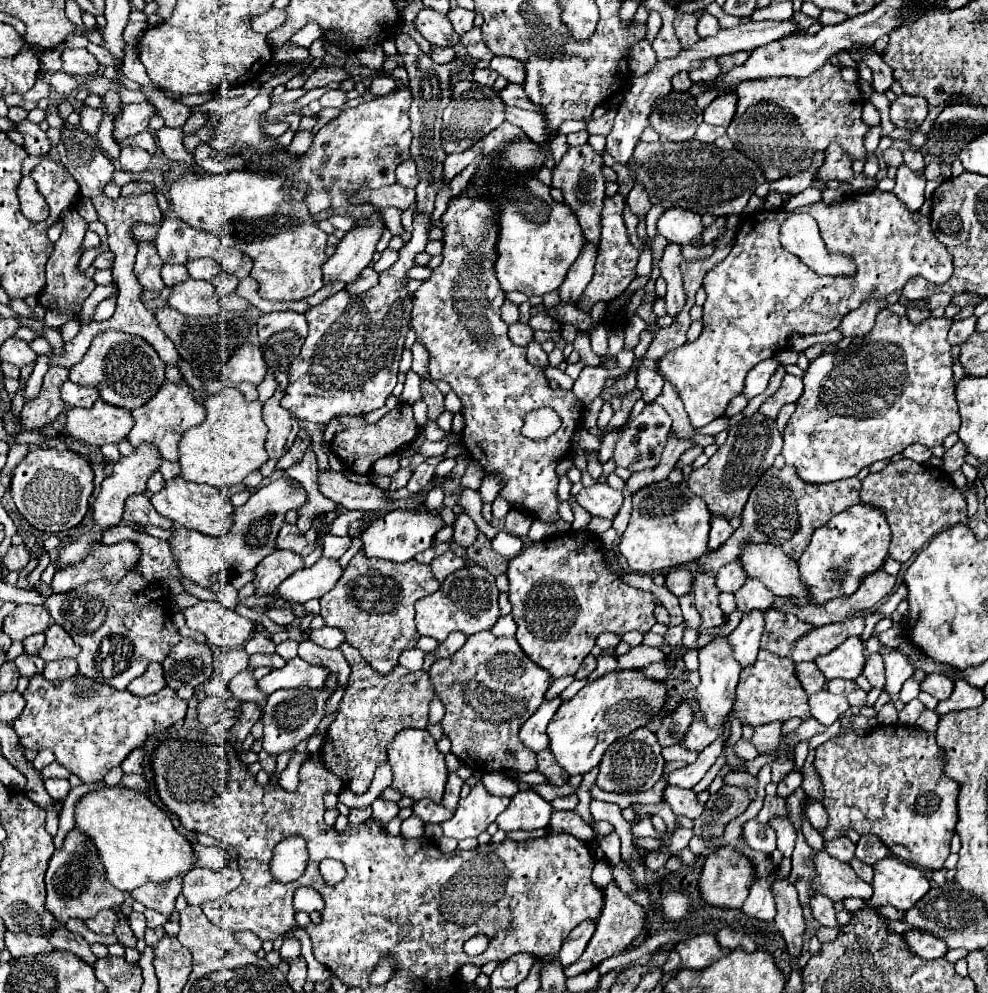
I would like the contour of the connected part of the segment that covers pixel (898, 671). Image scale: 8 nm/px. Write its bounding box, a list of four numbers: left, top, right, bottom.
[881,645,915,695]

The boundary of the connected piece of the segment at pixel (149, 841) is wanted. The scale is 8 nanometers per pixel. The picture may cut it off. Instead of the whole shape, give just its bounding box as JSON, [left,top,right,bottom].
[75,787,197,891]

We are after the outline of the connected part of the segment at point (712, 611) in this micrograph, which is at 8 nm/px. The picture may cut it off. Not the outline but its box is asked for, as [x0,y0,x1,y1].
[695,573,723,629]

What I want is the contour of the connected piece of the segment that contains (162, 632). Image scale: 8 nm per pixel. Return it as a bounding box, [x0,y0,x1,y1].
[47,569,181,691]

